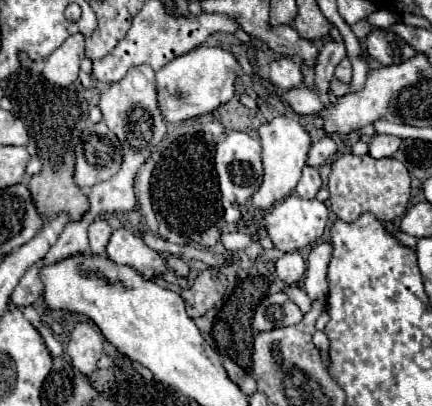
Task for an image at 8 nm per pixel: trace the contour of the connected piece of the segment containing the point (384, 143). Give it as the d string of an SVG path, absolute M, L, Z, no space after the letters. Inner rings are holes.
M377 134L369 142L369 156L371 158L391 158L397 152L399 144L401 144L401 138Z

